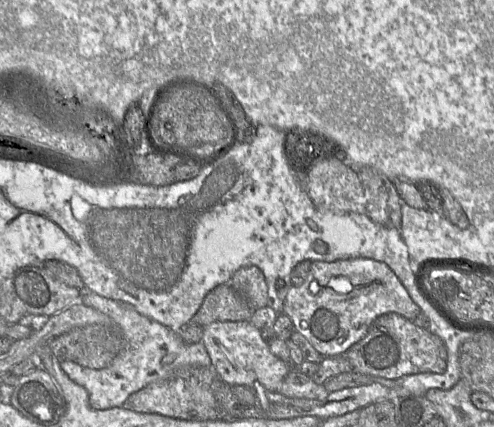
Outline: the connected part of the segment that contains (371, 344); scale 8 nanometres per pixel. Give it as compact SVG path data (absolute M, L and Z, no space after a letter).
M397 313L377 317L367 335L352 345L345 356L353 365L354 371L385 379L399 379L419 373L442 374L446 371L448 358L441 338Z

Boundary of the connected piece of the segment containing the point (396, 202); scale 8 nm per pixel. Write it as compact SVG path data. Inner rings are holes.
M369 166L357 167L357 175L365 193L365 214L378 225L400 229L401 199L394 182Z

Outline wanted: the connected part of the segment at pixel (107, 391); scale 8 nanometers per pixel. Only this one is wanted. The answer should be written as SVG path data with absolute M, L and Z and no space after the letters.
M86 290L82 291L80 304L107 315L125 337L123 350L105 368L92 369L72 361L59 362L62 371L87 390L89 404L95 410L121 407L131 394L152 382L178 377L195 368L211 367L211 360L202 341L185 343L177 332L140 314L128 303Z

